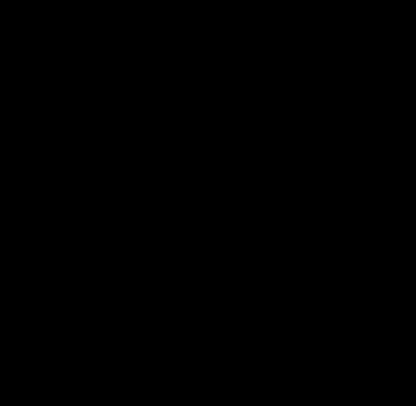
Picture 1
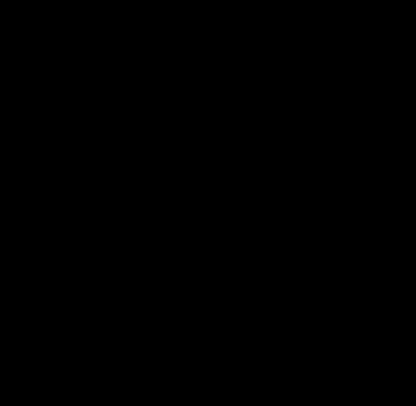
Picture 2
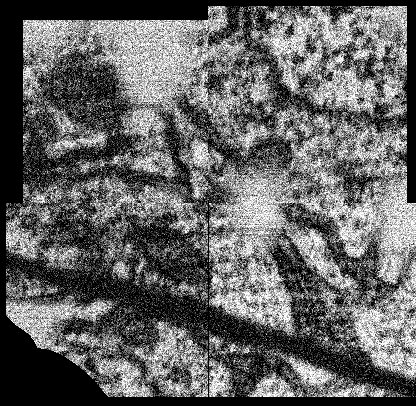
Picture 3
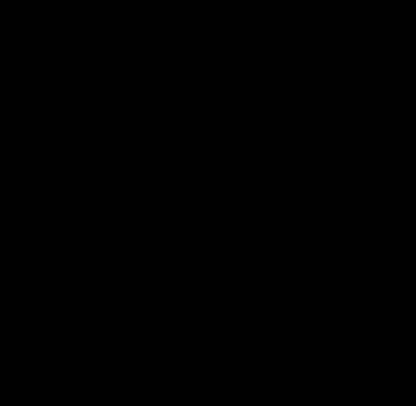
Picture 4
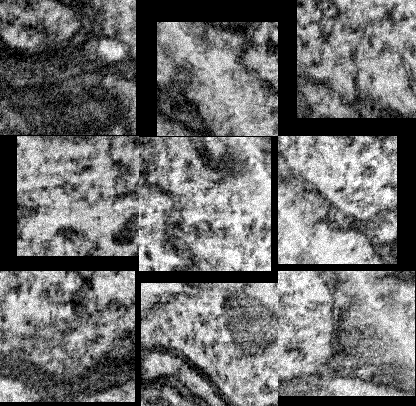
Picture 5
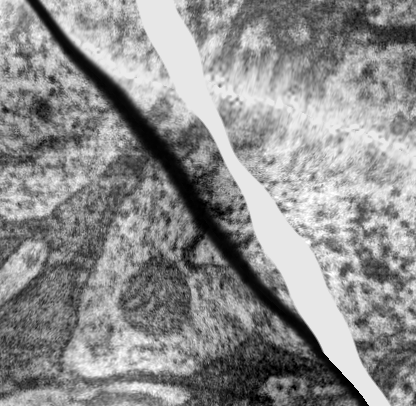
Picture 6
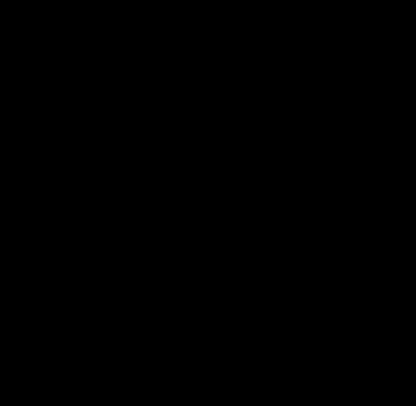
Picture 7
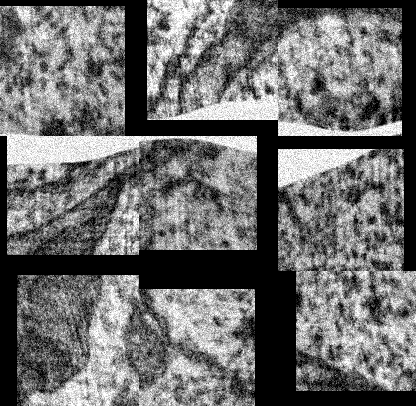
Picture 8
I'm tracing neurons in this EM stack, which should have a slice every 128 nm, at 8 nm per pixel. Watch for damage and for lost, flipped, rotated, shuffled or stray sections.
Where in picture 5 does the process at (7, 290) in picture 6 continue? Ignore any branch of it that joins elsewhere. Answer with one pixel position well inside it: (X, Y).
(348, 253)

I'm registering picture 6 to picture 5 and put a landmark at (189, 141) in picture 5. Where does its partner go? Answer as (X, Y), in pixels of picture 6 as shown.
(195, 153)

